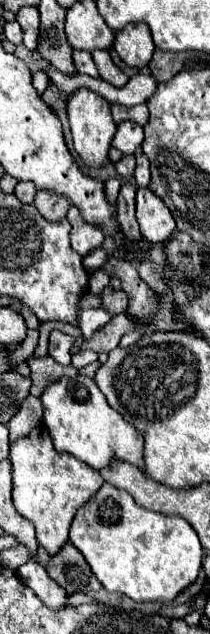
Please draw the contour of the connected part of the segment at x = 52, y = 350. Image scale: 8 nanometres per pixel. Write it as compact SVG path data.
M51 331L51 339L49 339L49 355L61 363L61 365L69 365L71 363L71 355L69 349L73 345L83 345L85 337L73 337L73 335L65 335L61 331Z

